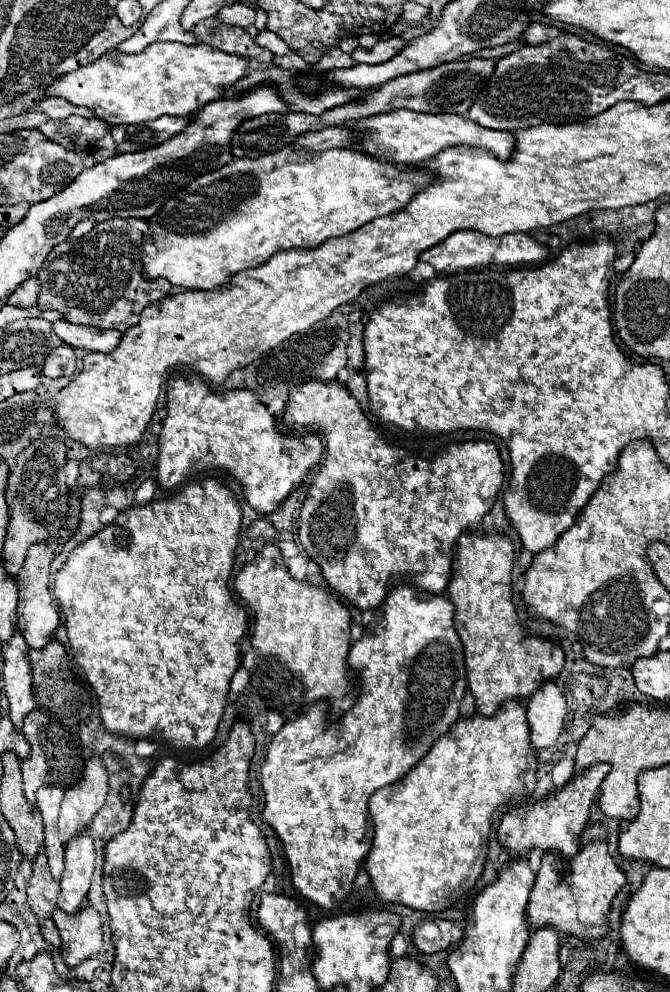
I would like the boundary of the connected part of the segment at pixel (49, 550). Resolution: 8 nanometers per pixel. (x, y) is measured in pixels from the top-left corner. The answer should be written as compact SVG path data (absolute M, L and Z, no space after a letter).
M69 492L69 506L73 508L73 514L67 516L67 524L61 530L61 536L55 536L53 540L49 540L47 544L35 544L29 548L27 560L17 576L17 586L19 586L19 604L17 604L17 628L21 630L23 638L27 640L27 644L31 648L45 648L51 640L53 640L53 632L59 626L59 608L57 602L53 600L51 592L49 592L49 564L55 556L55 548L61 546L65 540L69 540L69 536L73 534L73 530L77 528L77 520L79 520L79 500L81 500L81 492Z

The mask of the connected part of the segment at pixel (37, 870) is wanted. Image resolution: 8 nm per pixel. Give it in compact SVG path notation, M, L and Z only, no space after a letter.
M41 846L39 854L37 854L37 860L33 862L31 882L27 886L27 904L31 906L31 912L39 920L41 936L53 948L61 946L59 930L55 928L55 924L51 920L51 914L57 908L57 898L59 898L59 882L53 880L51 872L49 872L49 866L47 866L47 860L45 860L45 850Z

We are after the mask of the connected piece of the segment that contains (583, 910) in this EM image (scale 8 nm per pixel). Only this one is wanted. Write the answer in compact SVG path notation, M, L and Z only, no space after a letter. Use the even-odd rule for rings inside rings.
M589 824L581 834L581 852L569 860L569 864L561 864L561 860L553 860L553 856L543 856L541 870L537 874L535 886L531 890L531 898L527 904L527 924L531 930L539 930L551 926L559 932L559 936L573 936L579 940L597 940L607 934L609 928L609 908L613 896L625 886L625 874L613 864L607 852L607 830L603 824ZM561 868L569 868L569 880L561 880Z

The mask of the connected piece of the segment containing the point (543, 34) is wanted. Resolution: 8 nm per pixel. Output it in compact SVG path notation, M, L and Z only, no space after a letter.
M533 22L525 34L521 36L521 40L525 40L529 46L537 46L537 44L543 44L551 38L555 38L561 30L555 28L555 26L549 26L549 24L541 24L541 22Z

